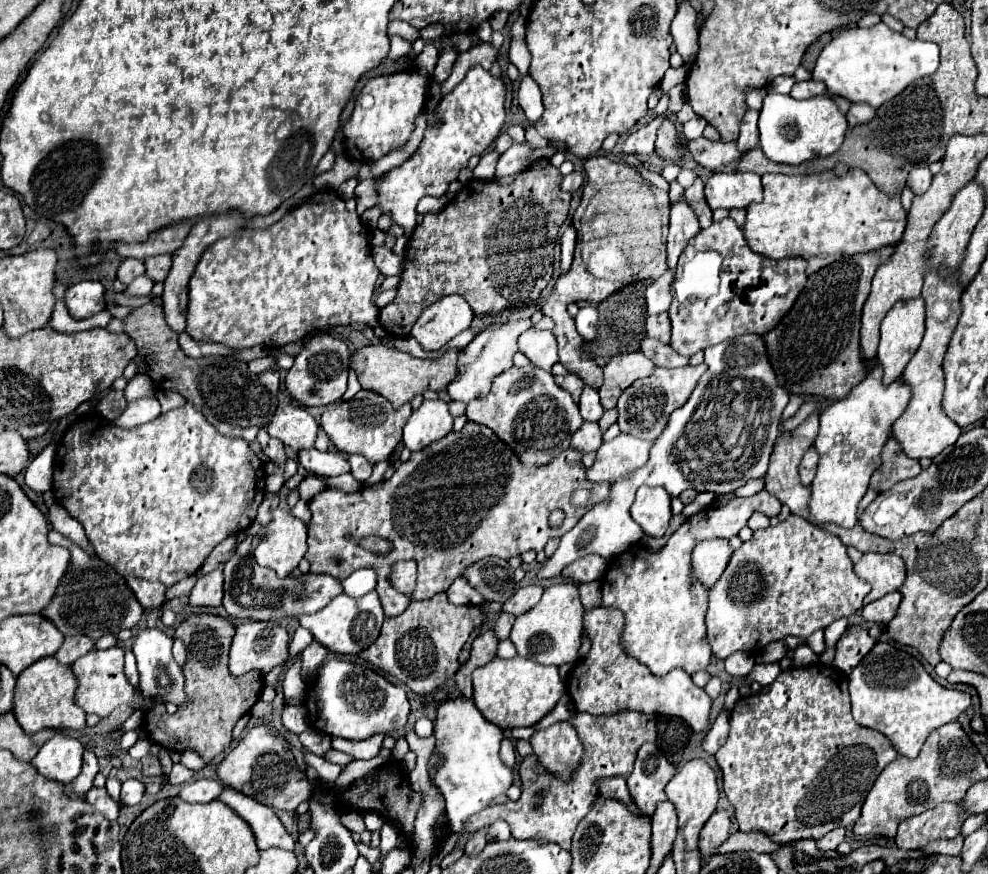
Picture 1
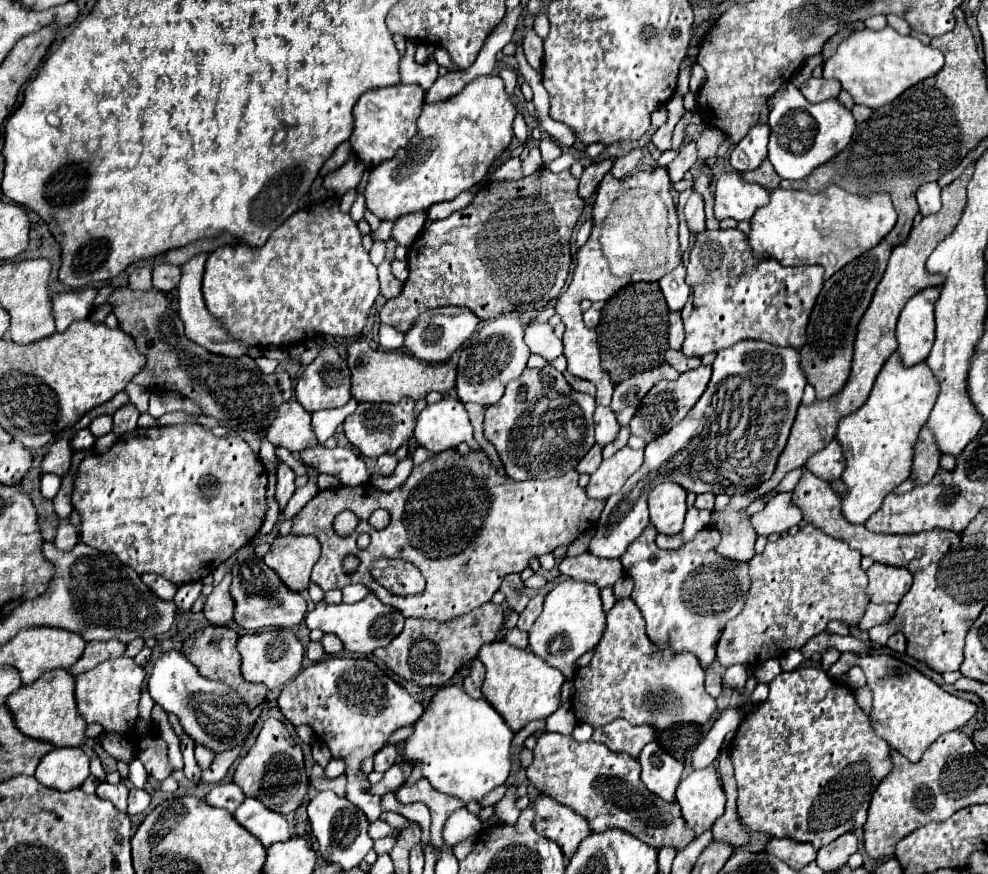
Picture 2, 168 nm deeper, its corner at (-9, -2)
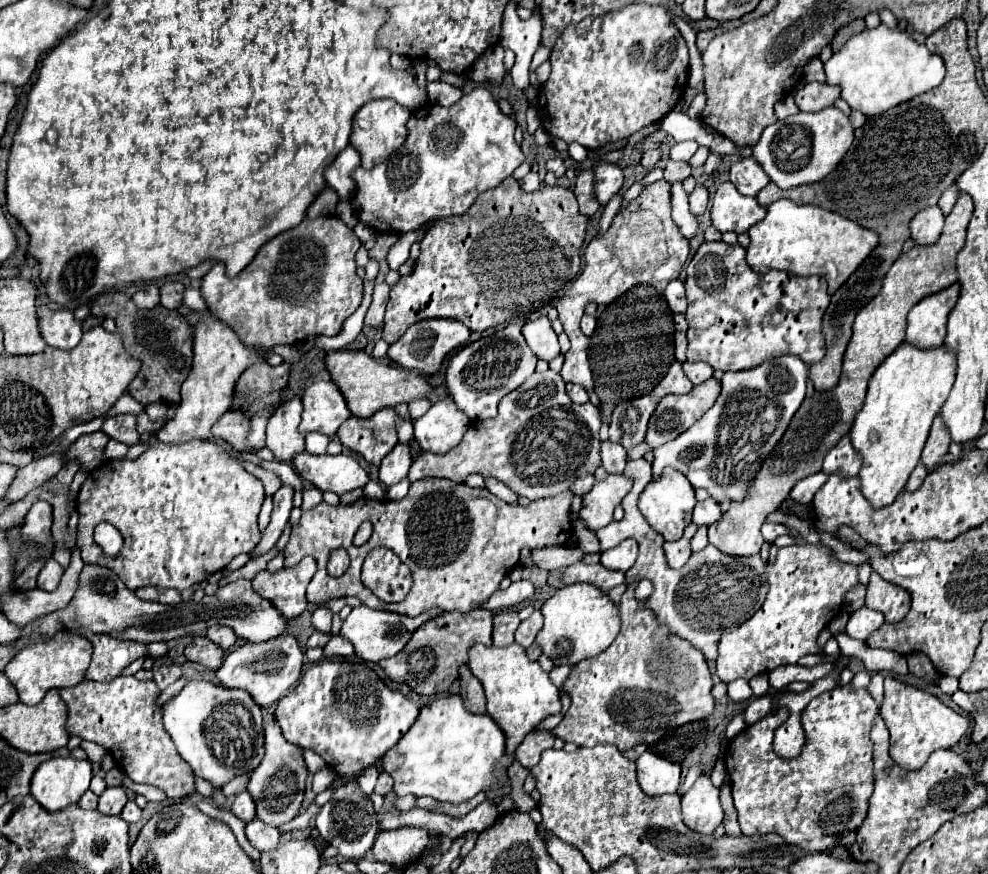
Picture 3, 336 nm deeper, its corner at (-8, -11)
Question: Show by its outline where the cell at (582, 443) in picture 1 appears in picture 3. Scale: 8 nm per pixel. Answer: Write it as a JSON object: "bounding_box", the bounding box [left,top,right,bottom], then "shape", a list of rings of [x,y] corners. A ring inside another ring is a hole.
{"bounding_box":[570,474,594,496],"shape":[[[582,474],[582,476],[570,486],[570,490],[572,490],[574,494],[578,494],[578,496],[584,496],[586,492],[592,490],[592,486],[594,486],[594,474]]]}

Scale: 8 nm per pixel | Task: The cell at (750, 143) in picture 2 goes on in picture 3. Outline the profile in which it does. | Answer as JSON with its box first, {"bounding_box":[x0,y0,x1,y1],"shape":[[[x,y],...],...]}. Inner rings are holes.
{"bounding_box":[730,158,770,196],"shape":[[[740,158],[730,168],[730,182],[740,194],[756,196],[770,182],[770,178],[766,178],[766,172],[754,162],[754,158]]]}

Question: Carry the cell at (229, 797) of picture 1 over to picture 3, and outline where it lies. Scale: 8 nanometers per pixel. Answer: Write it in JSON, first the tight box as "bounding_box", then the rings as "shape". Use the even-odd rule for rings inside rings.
{"bounding_box":[246,818,280,850],"shape":[[[258,818],[246,822],[246,838],[256,850],[274,850],[280,840],[280,832],[274,826],[266,826]]]}

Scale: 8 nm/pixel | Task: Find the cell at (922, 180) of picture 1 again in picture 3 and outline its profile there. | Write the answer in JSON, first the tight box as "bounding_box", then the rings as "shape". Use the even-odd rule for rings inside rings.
{"bounding_box":[910,206,944,246],"shape":[[[928,206],[920,210],[914,220],[910,222],[910,236],[920,246],[930,246],[938,240],[944,226],[944,214],[938,206]]]}

